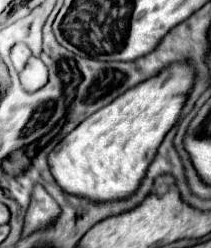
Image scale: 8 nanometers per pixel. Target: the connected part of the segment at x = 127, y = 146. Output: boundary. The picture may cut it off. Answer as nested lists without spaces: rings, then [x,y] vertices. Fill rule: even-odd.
[[[179,61],[93,113],[49,155],[55,181],[67,193],[95,201],[115,201],[133,195],[161,141],[179,121],[193,83],[195,69],[189,61]]]

